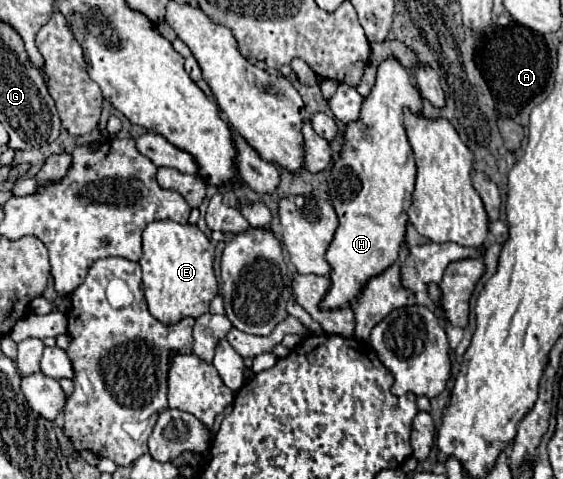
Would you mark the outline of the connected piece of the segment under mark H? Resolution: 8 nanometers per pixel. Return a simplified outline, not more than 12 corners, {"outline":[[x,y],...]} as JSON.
{"outline":[[387,59],[327,179],[323,309],[397,261],[417,171],[407,69]]}

